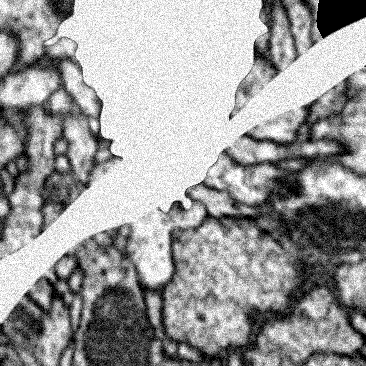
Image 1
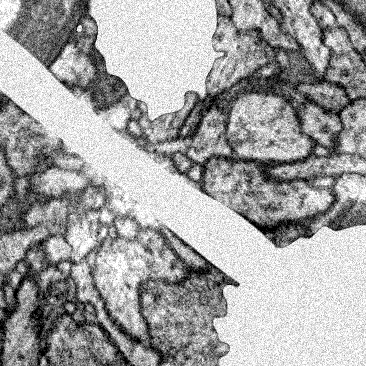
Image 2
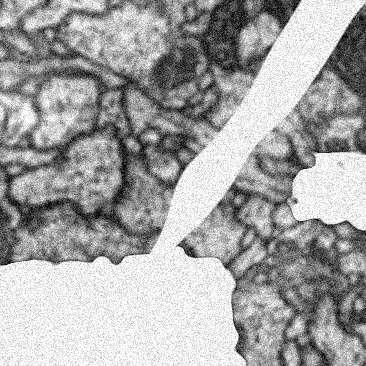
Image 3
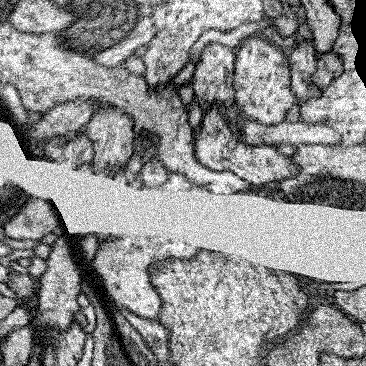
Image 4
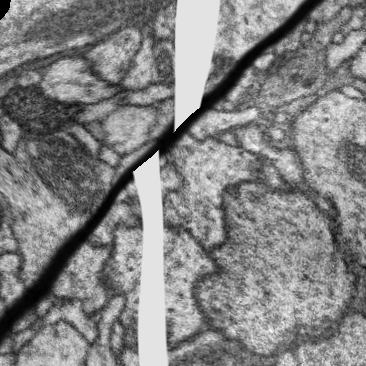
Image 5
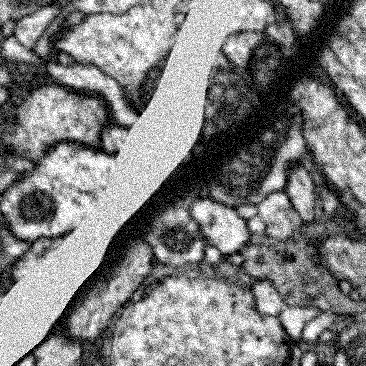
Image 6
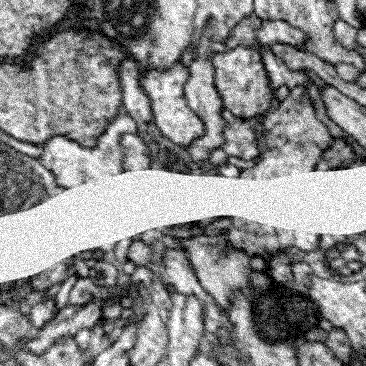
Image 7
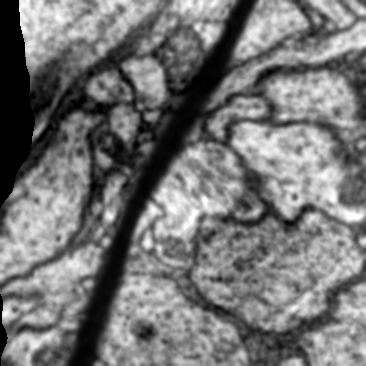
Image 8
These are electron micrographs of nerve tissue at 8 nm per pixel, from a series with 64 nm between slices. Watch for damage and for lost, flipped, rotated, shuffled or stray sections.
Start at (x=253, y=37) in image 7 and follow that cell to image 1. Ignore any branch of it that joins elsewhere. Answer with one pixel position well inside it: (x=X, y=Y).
(x=327, y=103)

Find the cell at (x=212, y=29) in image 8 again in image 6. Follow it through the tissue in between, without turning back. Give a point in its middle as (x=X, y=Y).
(x=238, y=50)

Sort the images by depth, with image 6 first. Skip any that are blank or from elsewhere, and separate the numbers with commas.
6, 8, 5, 3, 2, 4, 1, 7

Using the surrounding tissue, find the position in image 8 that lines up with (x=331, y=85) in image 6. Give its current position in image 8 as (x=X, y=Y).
(x=64, y=111)

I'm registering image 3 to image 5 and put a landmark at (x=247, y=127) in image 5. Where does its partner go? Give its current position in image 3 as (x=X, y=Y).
(x=252, y=260)

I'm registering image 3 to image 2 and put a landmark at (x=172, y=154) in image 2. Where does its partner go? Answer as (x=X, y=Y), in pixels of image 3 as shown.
(x=158, y=121)

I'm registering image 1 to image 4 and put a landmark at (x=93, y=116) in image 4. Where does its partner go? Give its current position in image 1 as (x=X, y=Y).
(x=69, y=82)

